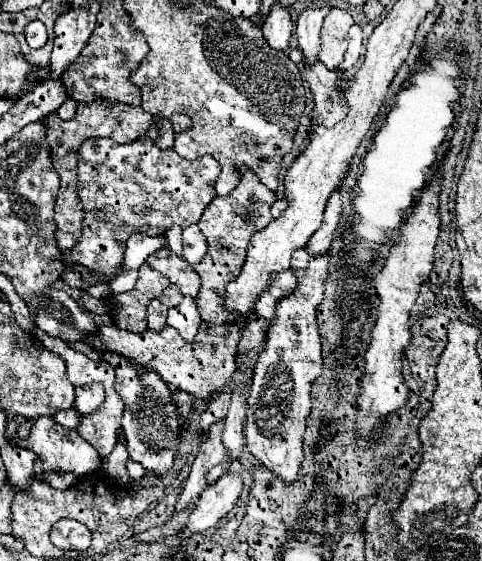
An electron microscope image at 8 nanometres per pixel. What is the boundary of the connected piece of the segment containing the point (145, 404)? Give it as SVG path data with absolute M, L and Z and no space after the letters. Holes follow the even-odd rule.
M104 353L104 359L114 365L116 369L116 393L124 401L124 419L122 429L126 433L127 451L129 458L144 467L144 477L138 481L138 485L144 485L144 479L148 475L164 477L174 463L178 445L180 445L180 423L178 423L178 411L170 401L170 389L168 385L156 375L156 371L146 369L144 377L136 375L136 367L128 363L126 357L118 353ZM156 425L156 429L154 429ZM158 425L164 425L158 429ZM150 455L150 457L148 457Z

